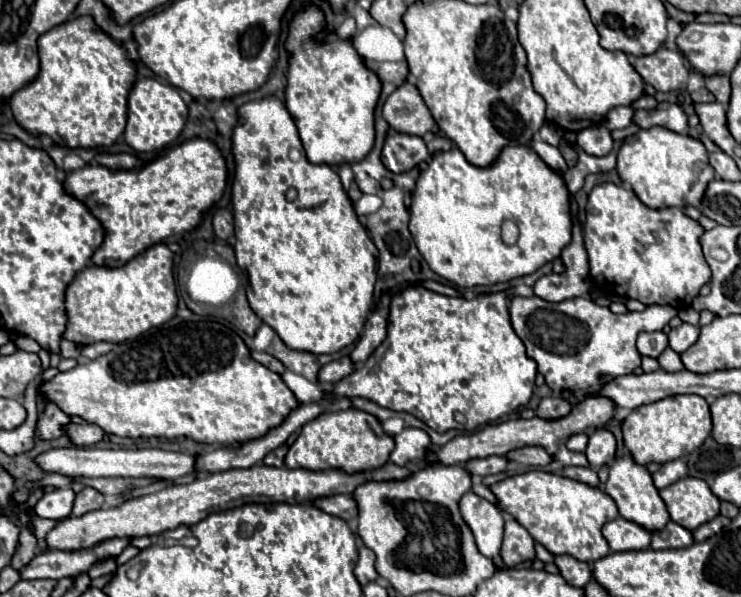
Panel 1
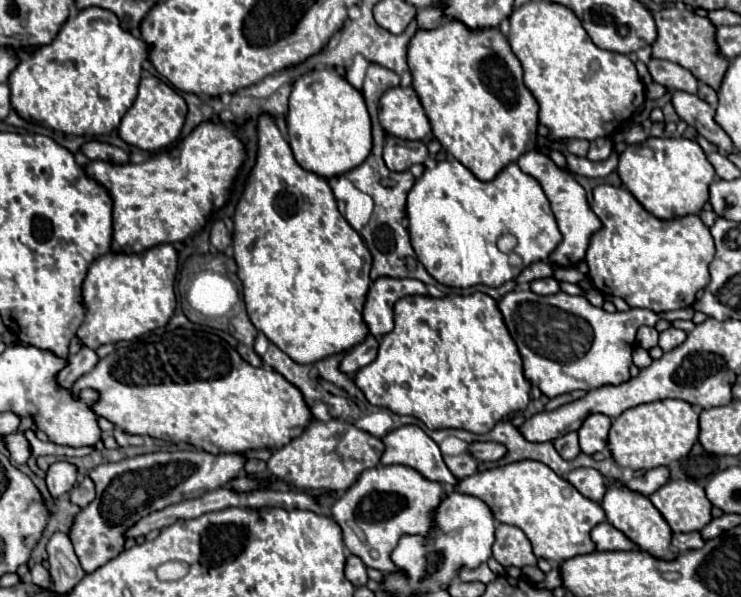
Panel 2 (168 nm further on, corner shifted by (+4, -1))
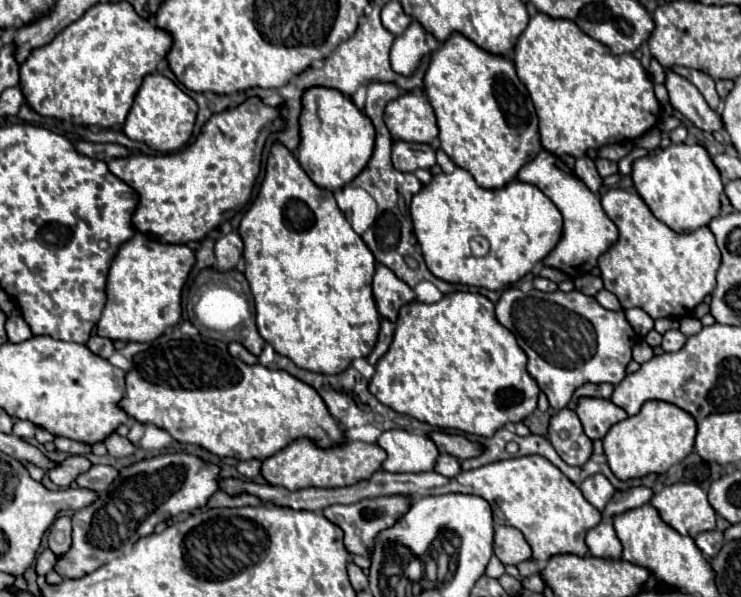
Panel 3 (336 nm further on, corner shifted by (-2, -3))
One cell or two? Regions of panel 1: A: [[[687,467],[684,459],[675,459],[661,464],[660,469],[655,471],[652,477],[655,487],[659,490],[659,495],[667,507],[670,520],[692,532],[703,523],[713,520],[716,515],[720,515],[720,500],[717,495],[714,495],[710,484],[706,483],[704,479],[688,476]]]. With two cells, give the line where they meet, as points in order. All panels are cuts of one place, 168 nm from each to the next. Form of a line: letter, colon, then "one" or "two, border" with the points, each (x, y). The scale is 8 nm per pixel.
A: two, border (688, 476), (683, 476), (659, 490)

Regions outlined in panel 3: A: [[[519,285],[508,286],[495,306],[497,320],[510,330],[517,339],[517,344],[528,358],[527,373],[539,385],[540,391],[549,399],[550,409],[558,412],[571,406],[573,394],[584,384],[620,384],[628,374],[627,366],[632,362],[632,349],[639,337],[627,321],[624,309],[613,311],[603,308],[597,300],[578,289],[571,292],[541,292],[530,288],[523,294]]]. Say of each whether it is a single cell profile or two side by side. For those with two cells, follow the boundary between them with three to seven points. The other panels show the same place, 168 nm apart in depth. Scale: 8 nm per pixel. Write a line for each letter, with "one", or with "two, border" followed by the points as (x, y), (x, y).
A: one

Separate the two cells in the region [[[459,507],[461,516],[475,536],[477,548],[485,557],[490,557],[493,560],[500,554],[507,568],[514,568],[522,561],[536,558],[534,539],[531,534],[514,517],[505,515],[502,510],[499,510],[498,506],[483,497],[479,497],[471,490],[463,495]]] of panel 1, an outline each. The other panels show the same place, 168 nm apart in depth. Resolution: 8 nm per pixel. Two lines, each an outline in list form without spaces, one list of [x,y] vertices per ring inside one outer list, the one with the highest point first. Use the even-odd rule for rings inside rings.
[[[472,490],[463,495],[459,507],[461,516],[475,536],[477,548],[482,555],[493,560],[502,547],[505,513]]]
[[[505,515],[504,518],[504,539],[500,556],[507,568],[514,568],[522,561],[536,558],[533,537],[510,515]]]

